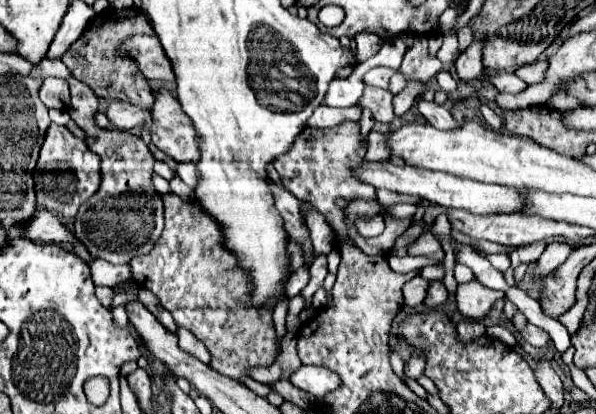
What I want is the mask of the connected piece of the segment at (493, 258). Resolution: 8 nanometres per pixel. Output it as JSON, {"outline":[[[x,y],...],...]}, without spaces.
{"outline":[[[478,248],[477,251],[479,251],[481,255],[486,257],[489,260],[489,262],[493,265],[493,267],[500,271],[501,273],[506,272],[511,267],[510,257],[509,254],[507,253],[485,255]]]}

